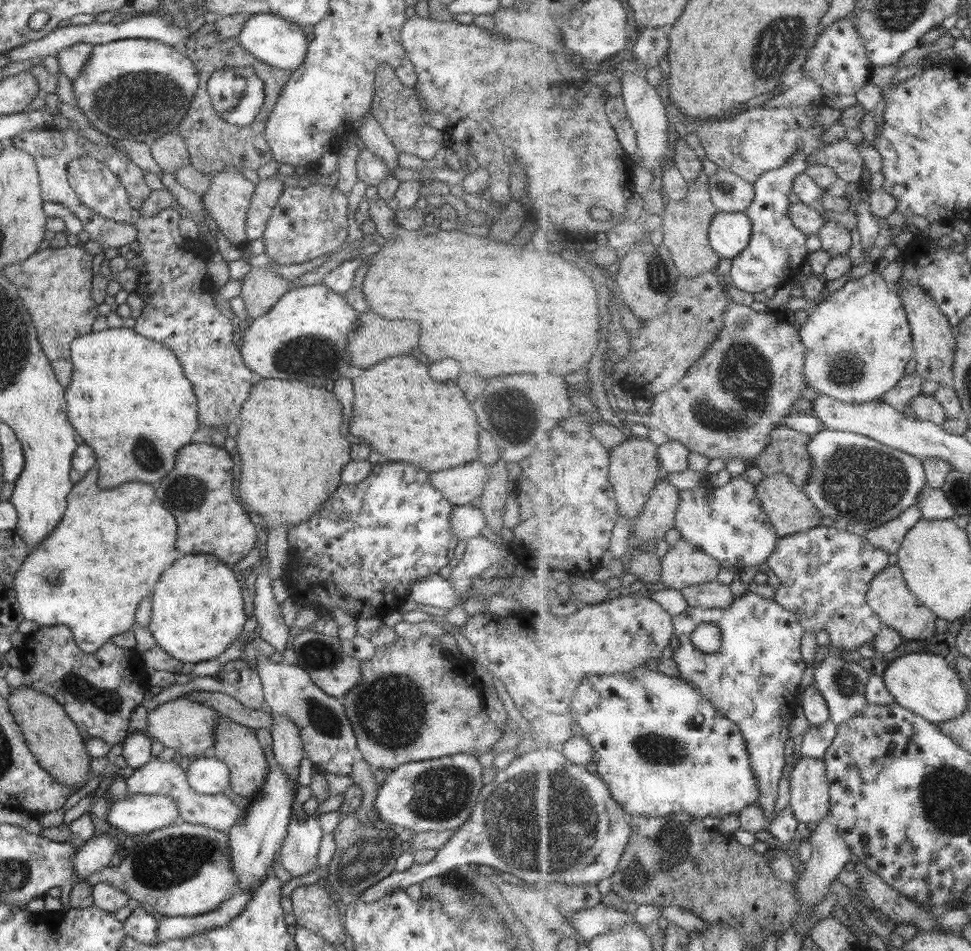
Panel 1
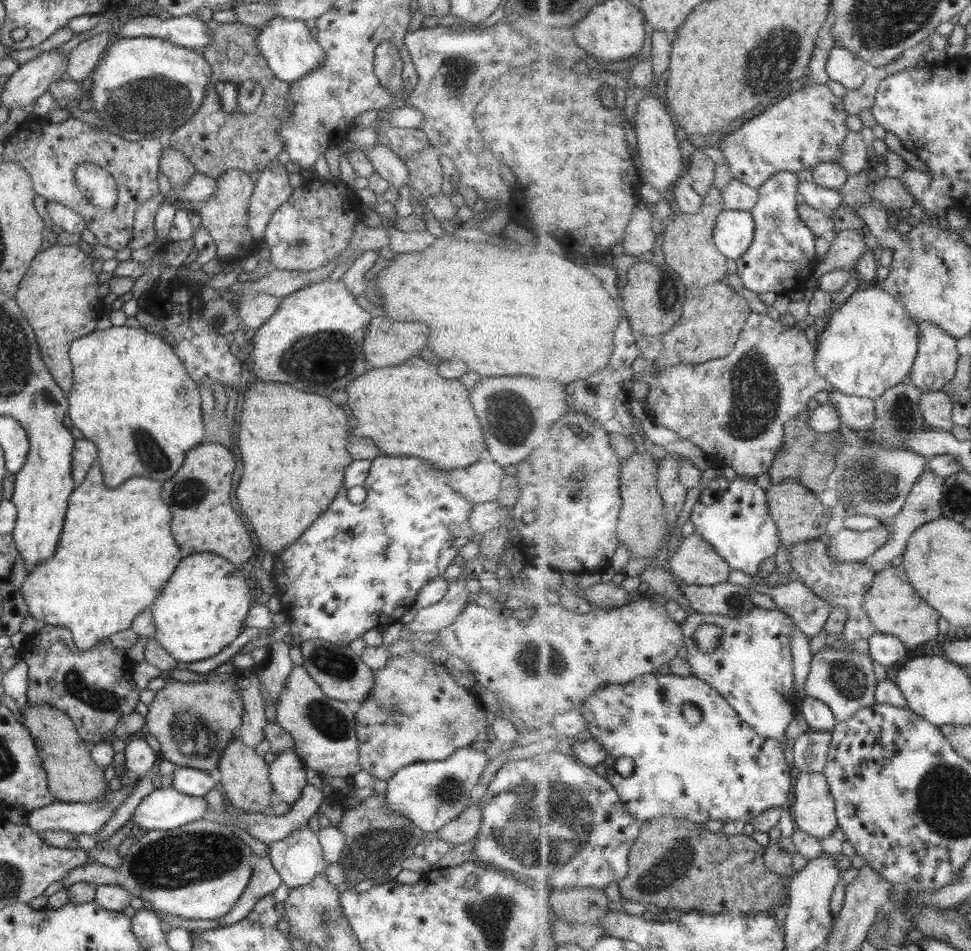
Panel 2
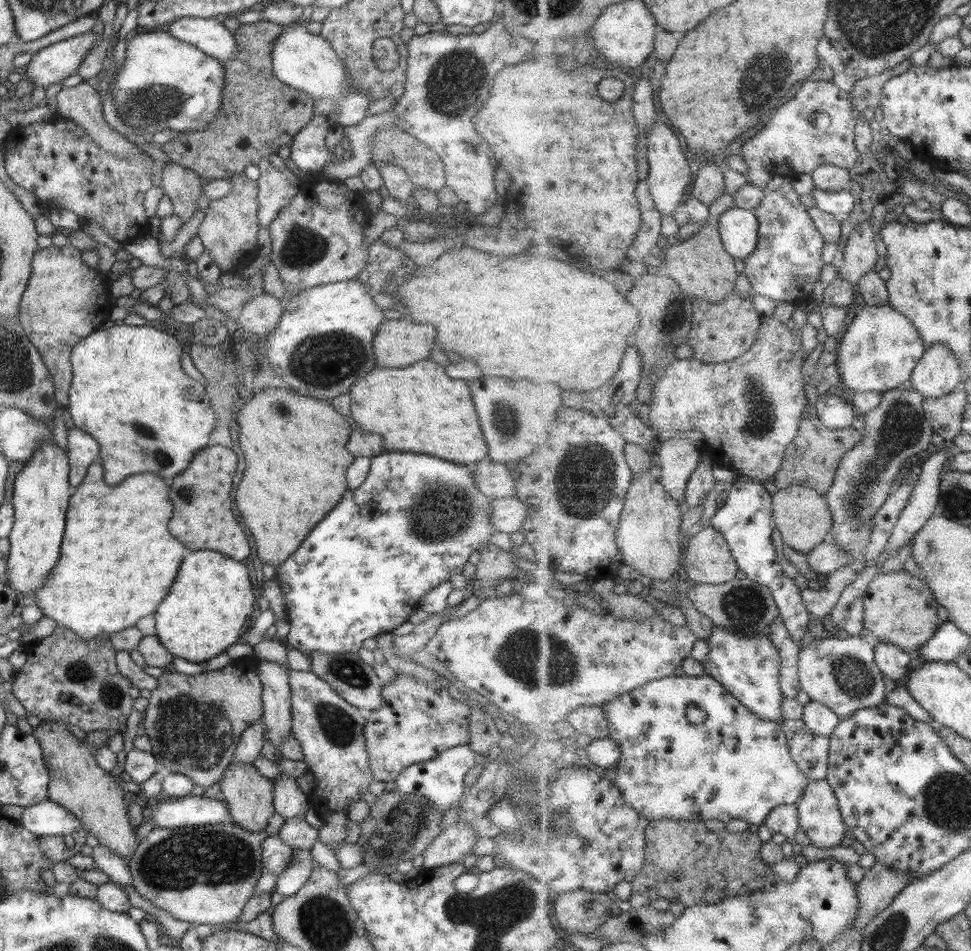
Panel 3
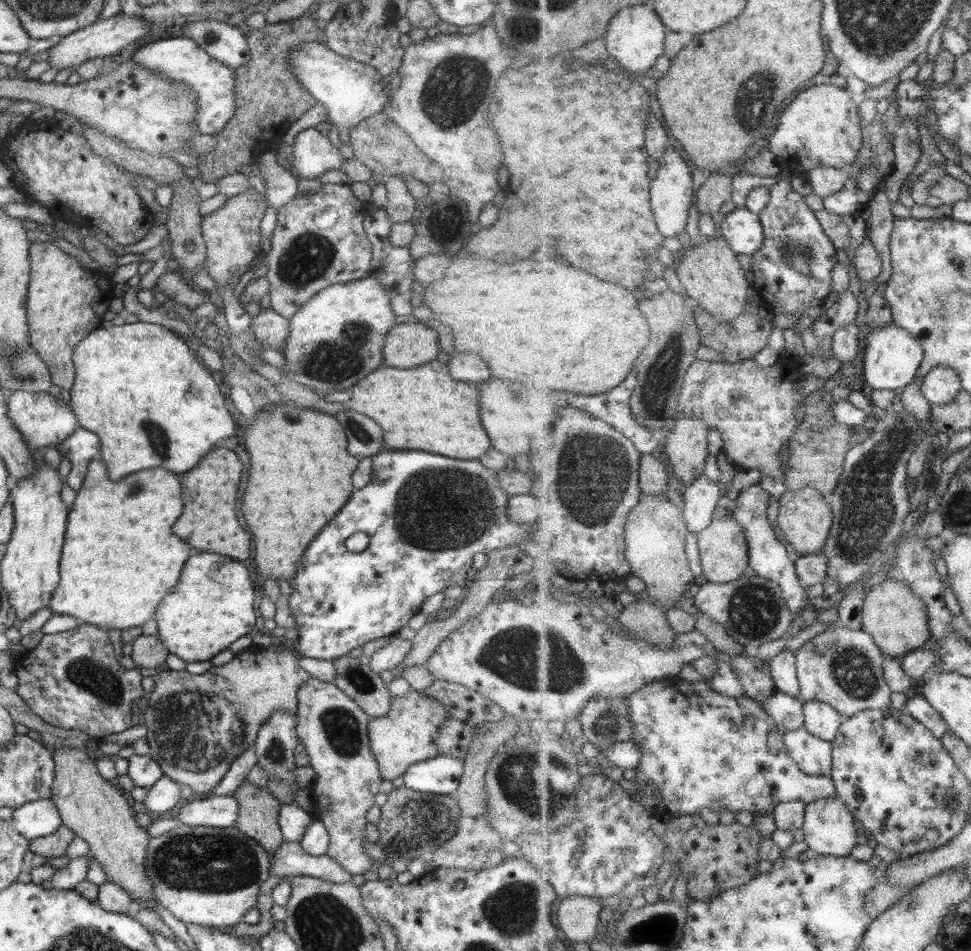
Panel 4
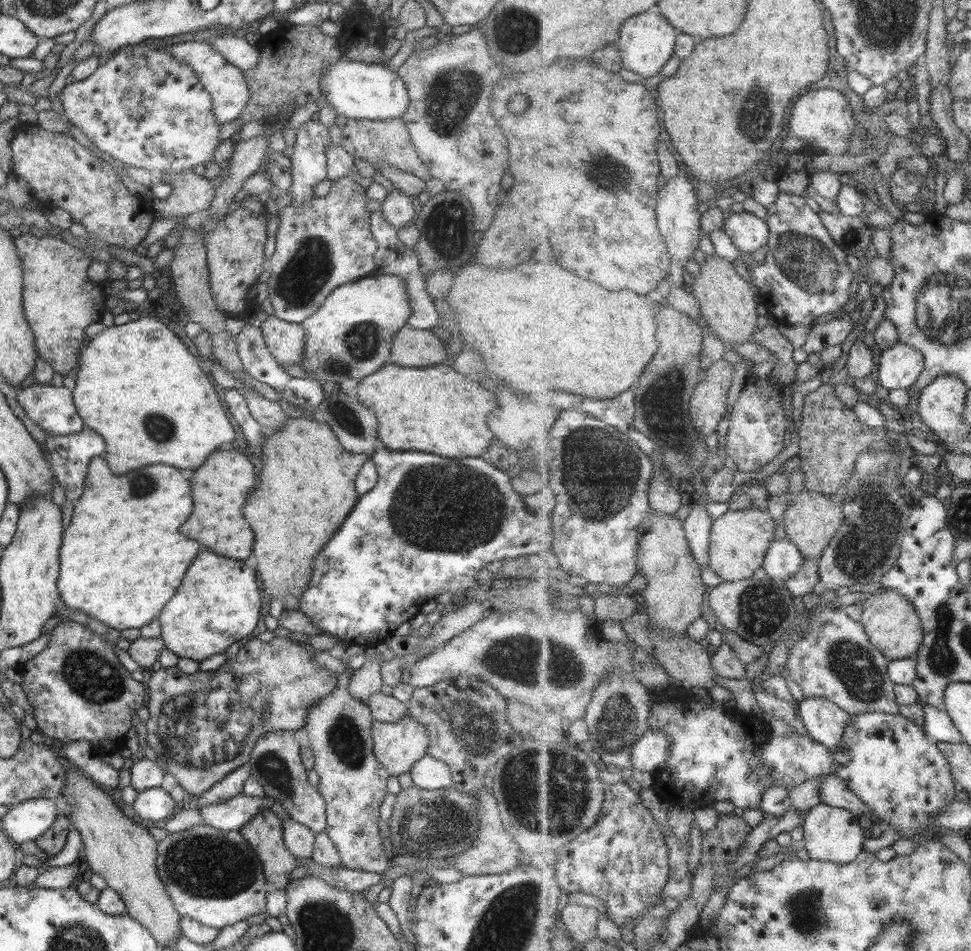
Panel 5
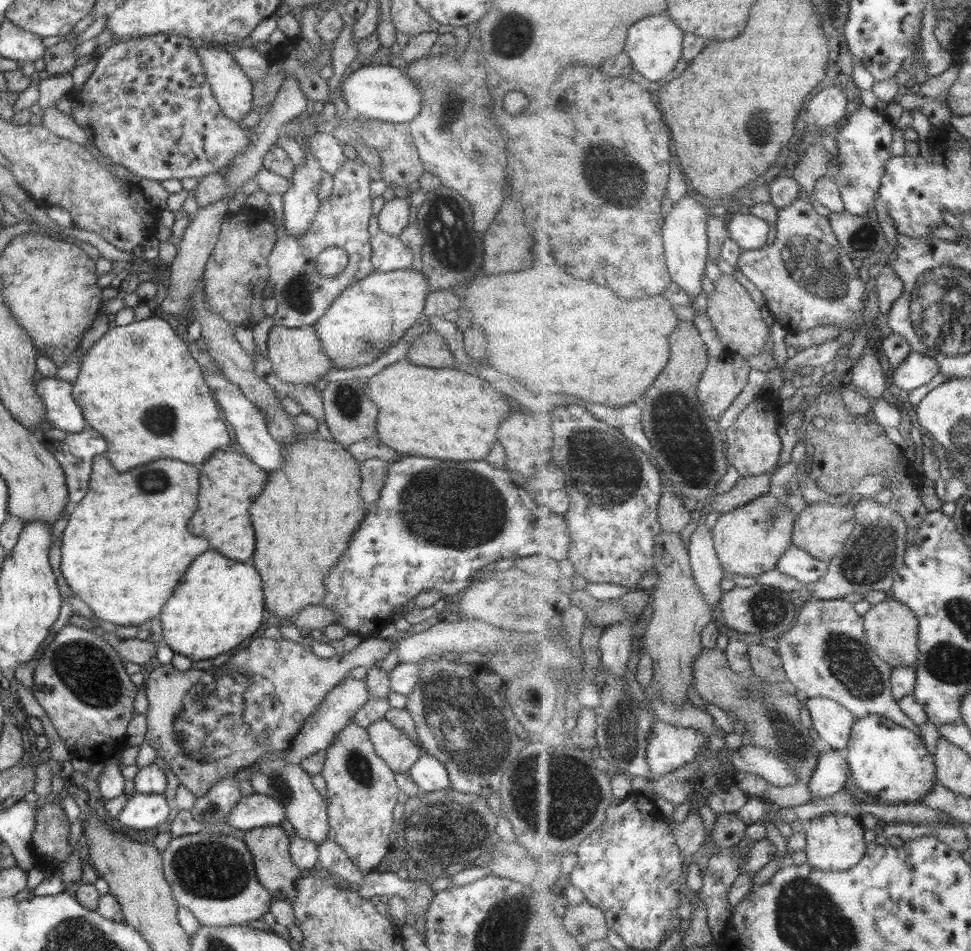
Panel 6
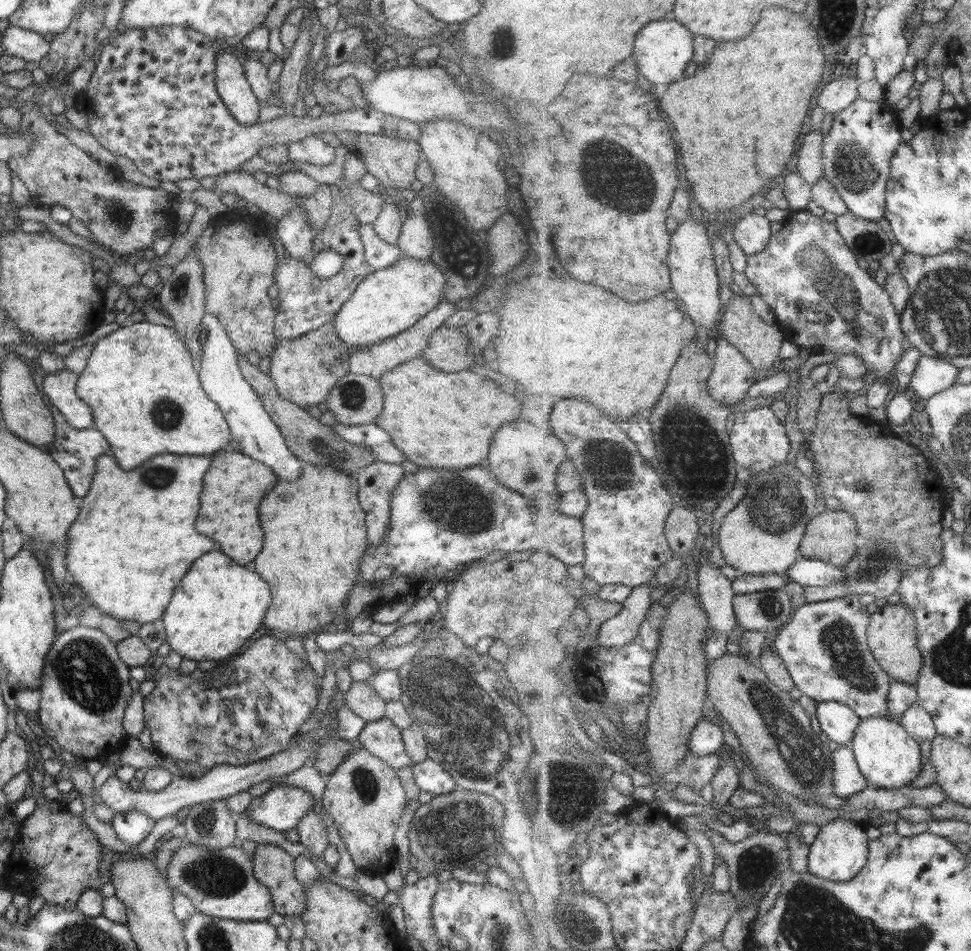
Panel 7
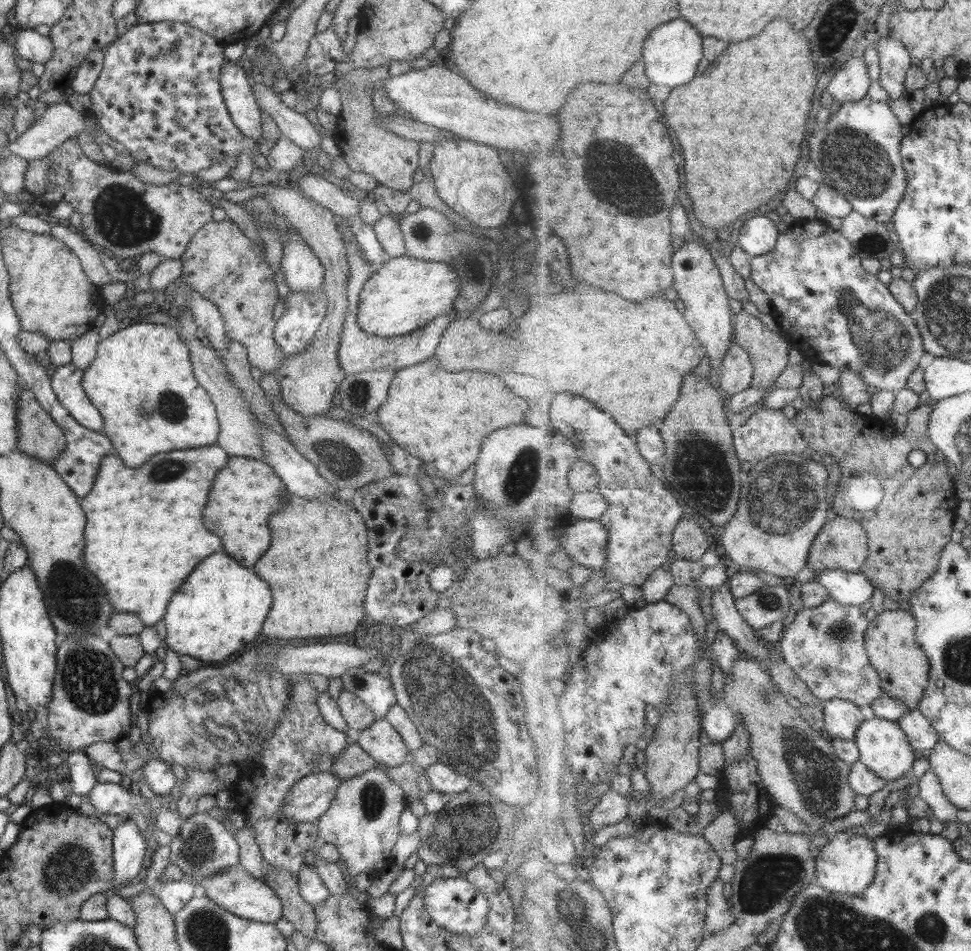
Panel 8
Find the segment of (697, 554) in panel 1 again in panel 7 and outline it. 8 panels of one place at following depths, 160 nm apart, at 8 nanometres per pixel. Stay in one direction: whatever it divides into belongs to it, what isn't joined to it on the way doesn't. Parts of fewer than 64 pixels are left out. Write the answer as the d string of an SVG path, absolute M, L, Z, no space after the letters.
M769 406L749 411L736 411L729 436L735 461L747 468L752 477L747 482L748 491L743 500L717 526L718 558L721 563L729 564L747 574L787 574L793 564L804 557L800 551L800 544L804 539L809 521L821 513L817 509L817 498L820 496L817 496L815 492L820 489L817 488L818 485L814 480L807 479L807 476L797 469L795 463L787 463L789 452L791 452L791 442L785 432L785 423L779 421Z

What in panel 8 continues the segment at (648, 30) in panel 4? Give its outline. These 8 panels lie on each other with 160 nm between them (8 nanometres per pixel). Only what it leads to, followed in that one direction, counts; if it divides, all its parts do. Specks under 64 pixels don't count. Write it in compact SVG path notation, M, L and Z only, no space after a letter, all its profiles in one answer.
M679 18L651 32L649 40L645 42L642 61L646 64L647 76L654 84L653 104L657 104L659 112L663 111L663 102L672 89L691 82L697 76L697 68L699 62L703 60L703 54L703 36L687 20Z

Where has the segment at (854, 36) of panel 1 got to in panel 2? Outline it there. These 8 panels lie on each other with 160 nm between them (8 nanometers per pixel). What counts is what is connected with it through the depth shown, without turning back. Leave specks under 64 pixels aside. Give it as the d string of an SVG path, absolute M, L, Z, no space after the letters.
M836 44L829 52L826 71L831 79L840 82L848 90L855 90L864 86L865 79L868 78L868 65L856 52Z

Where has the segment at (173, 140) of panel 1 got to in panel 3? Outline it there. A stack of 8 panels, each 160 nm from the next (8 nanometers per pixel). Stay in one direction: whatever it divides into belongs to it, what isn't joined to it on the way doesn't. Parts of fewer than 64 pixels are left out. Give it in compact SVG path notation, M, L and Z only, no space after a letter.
M175 163L162 165L160 188L171 201L173 212L182 224L196 211L195 202L200 195L201 180L197 173Z

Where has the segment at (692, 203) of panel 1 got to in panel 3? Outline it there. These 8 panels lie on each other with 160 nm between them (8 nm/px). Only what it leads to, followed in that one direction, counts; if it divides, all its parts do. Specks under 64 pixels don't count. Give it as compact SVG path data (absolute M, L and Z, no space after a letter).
M723 195L711 206L711 216L698 232L689 239L681 240L664 251L664 271L673 277L691 297L720 303L729 293L736 291L735 280L740 274L735 268L735 257L727 252L720 235L720 216L736 206L734 196Z

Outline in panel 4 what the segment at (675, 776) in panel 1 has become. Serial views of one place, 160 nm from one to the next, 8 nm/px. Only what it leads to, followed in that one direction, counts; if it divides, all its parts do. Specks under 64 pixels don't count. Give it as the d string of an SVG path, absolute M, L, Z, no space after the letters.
M669 678L669 680L653 681L632 695L628 695L629 718L632 722L633 736L641 749L642 757L639 766L635 769L636 779L634 785L637 786L637 800L645 807L652 817L658 820L680 815L699 815L705 808L709 808L717 813L721 811L731 811L733 813L745 812L759 816L765 813L771 813L781 803L791 801L803 801L803 803L811 803L823 798L837 798L837 786L832 777L828 776L813 776L803 772L799 765L789 756L788 748L784 743L784 729L777 724L776 720L762 707L762 704L749 697L731 697L716 692L711 688L711 681L696 681L691 682L681 680L681 678Z

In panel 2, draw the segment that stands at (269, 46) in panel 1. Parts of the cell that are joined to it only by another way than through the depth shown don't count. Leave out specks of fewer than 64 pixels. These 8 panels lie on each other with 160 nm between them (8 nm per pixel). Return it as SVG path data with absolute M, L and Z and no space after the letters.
M271 17L258 28L254 43L260 55L266 60L274 78L289 84L304 77L311 69L315 70L324 59L323 51L301 20Z

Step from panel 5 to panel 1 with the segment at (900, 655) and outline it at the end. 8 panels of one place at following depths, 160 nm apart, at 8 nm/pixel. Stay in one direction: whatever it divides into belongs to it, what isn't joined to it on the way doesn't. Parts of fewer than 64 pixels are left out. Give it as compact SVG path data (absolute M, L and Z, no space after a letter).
M898 564L889 565L873 579L868 592L868 603L877 613L877 616L880 616L882 622L900 632L906 642L919 640L919 638L929 638L937 630L935 620L938 616L909 589L902 568Z

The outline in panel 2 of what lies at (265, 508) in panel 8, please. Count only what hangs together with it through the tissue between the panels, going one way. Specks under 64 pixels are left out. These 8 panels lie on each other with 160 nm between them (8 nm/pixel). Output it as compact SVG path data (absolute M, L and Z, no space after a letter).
M200 444L191 448L185 452L181 468L161 488L161 500L169 506L173 516L171 534L181 556L213 552L231 564L237 564L245 562L253 552L251 536L229 500L231 472L235 468L235 460L229 451L219 444Z

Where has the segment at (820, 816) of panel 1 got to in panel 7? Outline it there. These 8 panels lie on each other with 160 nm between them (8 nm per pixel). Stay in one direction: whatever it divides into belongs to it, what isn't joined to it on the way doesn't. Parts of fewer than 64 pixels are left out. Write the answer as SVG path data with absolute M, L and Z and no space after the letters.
M841 817L822 826L821 834L809 846L808 873L832 881L848 881L859 876L869 862L869 838L860 822Z

